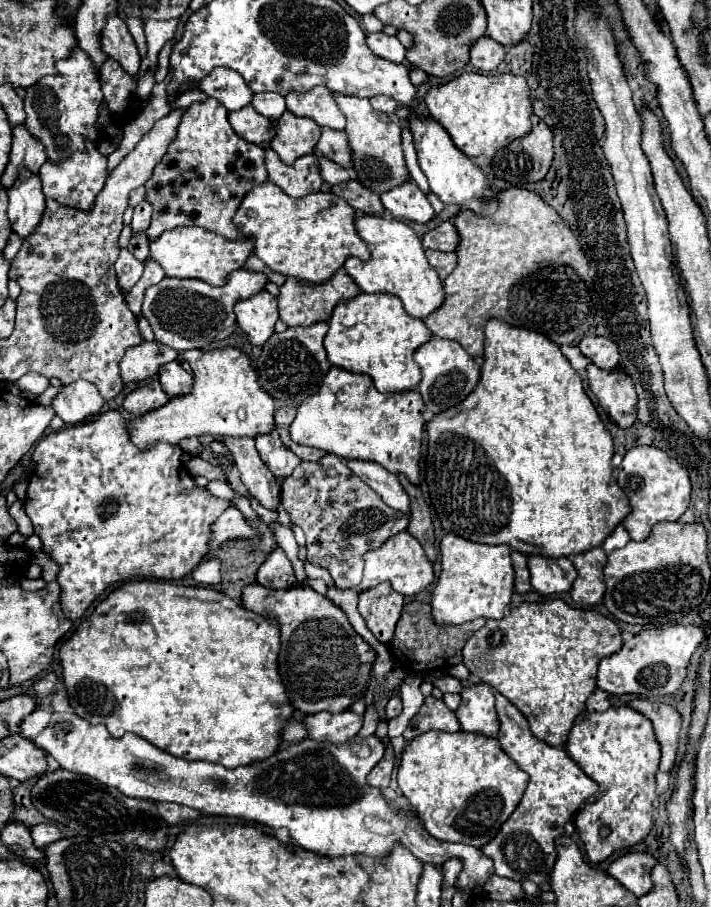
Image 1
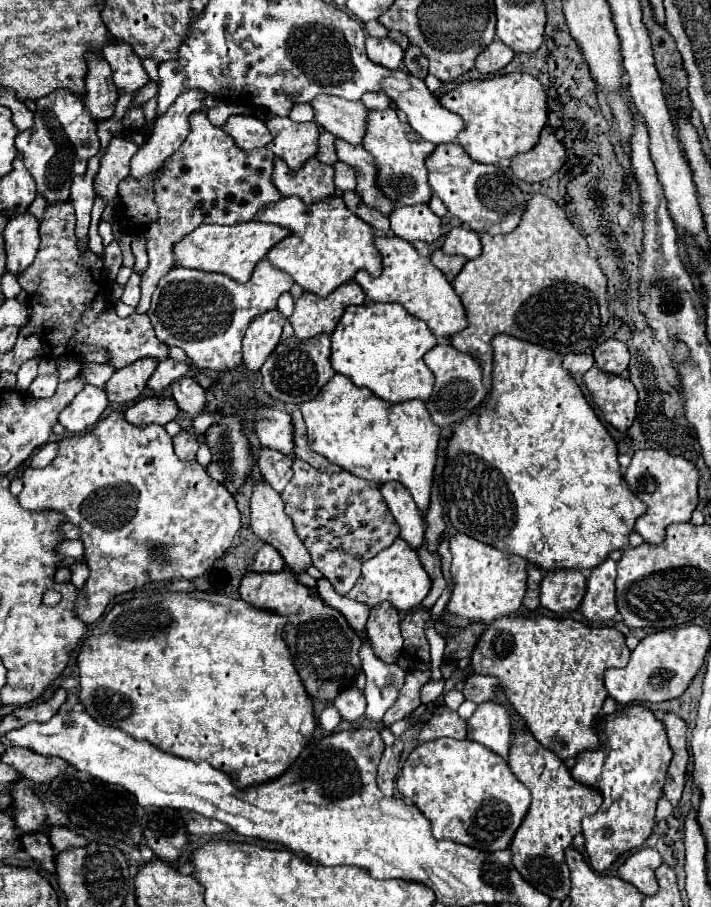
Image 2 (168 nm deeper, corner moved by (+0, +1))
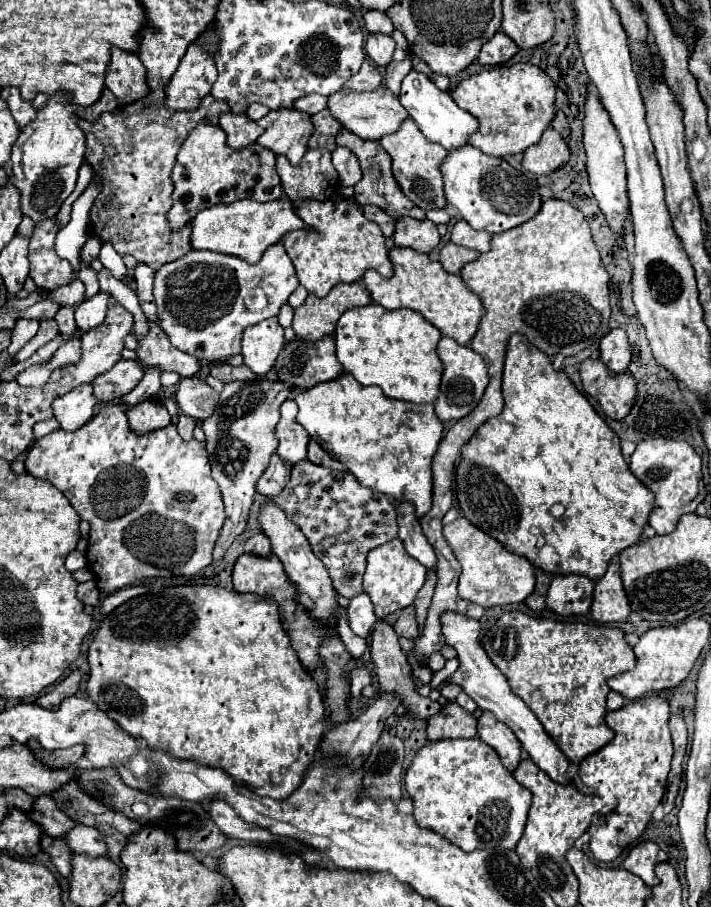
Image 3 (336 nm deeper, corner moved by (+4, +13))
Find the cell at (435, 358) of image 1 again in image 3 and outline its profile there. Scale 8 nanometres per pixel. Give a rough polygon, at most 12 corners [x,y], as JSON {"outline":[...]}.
{"outline":[[442,337],[434,411],[442,423],[468,415],[488,385],[484,359]]}

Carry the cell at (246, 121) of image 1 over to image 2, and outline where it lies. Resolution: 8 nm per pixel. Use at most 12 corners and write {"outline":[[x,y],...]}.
{"outline":[[234,115],[222,129],[244,151],[266,147],[266,123]]}

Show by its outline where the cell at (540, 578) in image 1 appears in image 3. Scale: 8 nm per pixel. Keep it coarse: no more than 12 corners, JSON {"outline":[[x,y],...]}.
{"outline":[[554,575],[546,605],[558,615],[586,615],[594,581]]}

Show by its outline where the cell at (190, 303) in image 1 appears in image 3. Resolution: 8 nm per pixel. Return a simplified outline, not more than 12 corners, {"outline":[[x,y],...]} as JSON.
{"outline":[[270,245],[256,265],[190,251],[154,277],[158,325],[210,363],[298,287]]}

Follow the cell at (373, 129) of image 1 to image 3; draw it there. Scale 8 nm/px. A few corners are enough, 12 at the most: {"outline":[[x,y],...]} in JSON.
{"outline":[[408,117],[378,141],[420,209],[444,207],[442,145]]}

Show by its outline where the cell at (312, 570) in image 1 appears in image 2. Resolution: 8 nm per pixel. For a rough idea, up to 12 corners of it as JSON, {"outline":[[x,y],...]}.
{"outline":[[402,539],[362,565],[348,597],[412,611],[430,591]]}

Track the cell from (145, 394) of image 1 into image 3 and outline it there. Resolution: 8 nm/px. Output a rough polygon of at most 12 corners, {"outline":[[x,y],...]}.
{"outline":[[154,399],[126,407],[132,431],[150,433],[170,423]]}

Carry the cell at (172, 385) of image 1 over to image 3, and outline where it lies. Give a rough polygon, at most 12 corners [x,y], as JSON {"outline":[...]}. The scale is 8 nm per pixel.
{"outline":[[200,377],[178,383],[176,403],[202,421],[214,413],[218,393]]}

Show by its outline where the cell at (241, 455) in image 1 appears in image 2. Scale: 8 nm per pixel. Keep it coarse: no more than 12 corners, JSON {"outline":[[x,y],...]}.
{"outline":[[254,487],[252,531],[282,555],[290,571],[312,565],[280,495]]}

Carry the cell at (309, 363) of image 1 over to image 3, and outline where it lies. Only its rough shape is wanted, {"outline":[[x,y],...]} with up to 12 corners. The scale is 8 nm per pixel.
{"outline":[[334,337],[292,339],[272,375],[294,389],[336,379]]}

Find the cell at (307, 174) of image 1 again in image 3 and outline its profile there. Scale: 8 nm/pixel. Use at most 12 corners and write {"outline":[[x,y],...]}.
{"outline":[[308,149],[298,165],[278,155],[292,201],[326,201],[338,189],[330,151]]}

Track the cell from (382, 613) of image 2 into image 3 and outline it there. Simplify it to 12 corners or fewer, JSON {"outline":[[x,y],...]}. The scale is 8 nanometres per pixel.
{"outline":[[378,619],[370,655],[380,689],[398,693],[412,717],[442,707],[414,691],[394,627]]}

